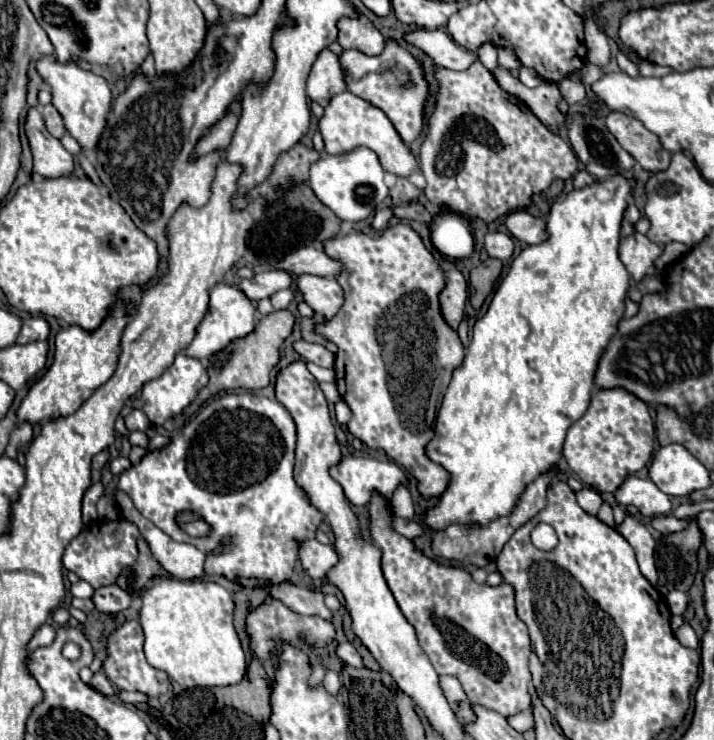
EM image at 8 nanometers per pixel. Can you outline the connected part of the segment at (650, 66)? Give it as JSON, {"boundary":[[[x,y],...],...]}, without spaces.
{"boundary":[[[643,60],[641,64],[639,64],[639,72],[643,74],[643,76],[665,76],[665,74],[669,74],[673,68],[665,68],[665,66],[657,66],[657,64],[653,64],[653,62],[647,62],[647,60]]]}

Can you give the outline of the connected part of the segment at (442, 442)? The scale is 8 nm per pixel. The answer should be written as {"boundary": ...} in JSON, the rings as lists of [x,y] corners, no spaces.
{"boundary":[[[611,176],[581,190],[571,190],[551,206],[547,216],[547,240],[527,246],[497,286],[489,310],[473,326],[473,338],[465,350],[461,368],[453,372],[437,416],[435,438],[427,444],[427,456],[451,474],[451,484],[425,520],[443,530],[453,522],[487,524],[513,510],[525,484],[547,472],[561,460],[565,434],[577,422],[595,390],[593,372],[625,312],[629,272],[619,260],[619,230],[629,196],[637,186],[635,176]]]}

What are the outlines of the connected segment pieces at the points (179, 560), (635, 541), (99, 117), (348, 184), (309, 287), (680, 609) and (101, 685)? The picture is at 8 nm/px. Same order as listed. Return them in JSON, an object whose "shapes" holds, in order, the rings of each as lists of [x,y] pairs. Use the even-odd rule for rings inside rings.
{"shapes":[[[[119,488],[115,490],[115,502],[121,510],[121,514],[135,522],[141,530],[141,536],[147,540],[153,558],[173,576],[179,580],[193,580],[203,576],[203,564],[205,564],[205,554],[197,550],[193,544],[185,542],[175,542],[171,540],[163,530],[159,530],[151,520],[141,516],[141,512],[133,506],[131,498],[121,492]]],[[[625,516],[625,520],[617,526],[617,532],[631,544],[637,556],[637,564],[643,576],[652,585],[658,582],[658,570],[656,567],[656,540],[649,534],[649,530],[633,516]]],[[[39,58],[37,70],[45,78],[45,82],[51,86],[53,106],[61,112],[69,134],[79,142],[81,148],[95,150],[99,144],[101,132],[105,130],[107,114],[111,110],[111,90],[107,80],[101,76],[95,76],[93,72],[81,70],[73,62],[59,64],[57,60],[51,60],[51,58]]],[[[355,148],[353,152],[347,154],[339,154],[339,156],[329,156],[325,154],[325,158],[317,160],[311,166],[311,174],[309,174],[309,186],[313,188],[315,196],[335,212],[335,216],[343,222],[359,222],[365,220],[369,214],[373,214],[375,206],[379,202],[385,200],[387,196],[387,186],[383,182],[385,178],[385,170],[379,164],[379,158],[373,150],[369,148]],[[359,186],[367,186],[371,188],[371,204],[363,204],[357,196],[357,188]]],[[[303,274],[297,278],[305,302],[323,318],[331,320],[343,306],[343,288],[335,278]]],[[[678,590],[670,591],[664,596],[664,600],[672,615],[683,615],[690,603],[688,593],[679,592]]],[[[102,671],[94,673],[90,686],[106,696],[111,697],[111,694],[113,694],[112,686]]]]}

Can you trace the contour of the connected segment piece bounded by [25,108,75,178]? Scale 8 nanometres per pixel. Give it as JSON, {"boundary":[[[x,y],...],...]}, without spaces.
{"boundary":[[[31,108],[25,122],[25,132],[33,152],[33,170],[43,178],[61,178],[69,176],[75,170],[73,156],[63,148],[63,144],[53,138],[37,108]]]}

